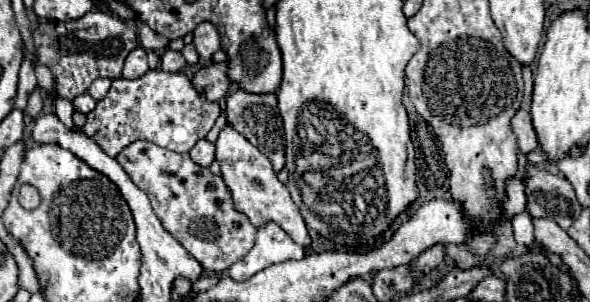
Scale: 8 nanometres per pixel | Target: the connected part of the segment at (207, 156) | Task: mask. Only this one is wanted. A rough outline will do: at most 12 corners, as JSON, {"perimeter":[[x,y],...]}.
{"perimeter":[[200,140],[190,158],[198,166],[214,162],[214,144]]}

